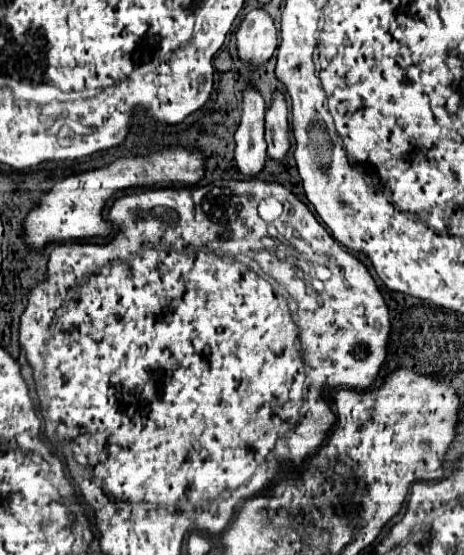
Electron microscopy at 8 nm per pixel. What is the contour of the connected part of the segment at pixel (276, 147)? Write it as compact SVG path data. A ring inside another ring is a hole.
M274 92L274 102L266 110L266 140L268 140L268 156L276 162L282 162L290 150L290 126L288 126L288 110L286 100L280 92Z

